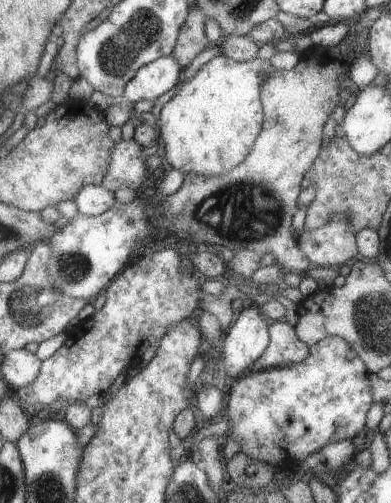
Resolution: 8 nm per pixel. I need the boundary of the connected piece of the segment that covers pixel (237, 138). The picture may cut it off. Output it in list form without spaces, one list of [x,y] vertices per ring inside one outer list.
[[[223,54],[218,55],[200,67],[200,70],[189,80],[184,80],[180,85],[179,93],[176,94],[161,111],[161,116],[154,120],[158,129],[159,137],[158,142],[162,145],[161,155],[167,168],[180,169],[186,174],[194,173],[206,177],[216,177],[228,174],[233,167],[240,166],[249,153],[253,150],[256,138],[261,132],[264,112],[261,104],[261,89],[262,84],[276,71],[273,63],[264,58],[258,59],[257,57],[245,62],[238,62],[237,60],[230,59],[229,56]]]

